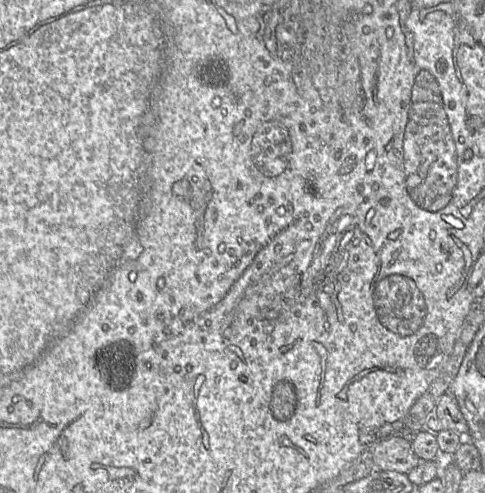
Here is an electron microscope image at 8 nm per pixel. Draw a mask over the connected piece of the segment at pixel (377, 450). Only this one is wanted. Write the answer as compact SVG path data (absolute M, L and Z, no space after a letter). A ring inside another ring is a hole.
M394 435L377 441L370 447L375 468L408 474L421 460L414 453L408 436Z

